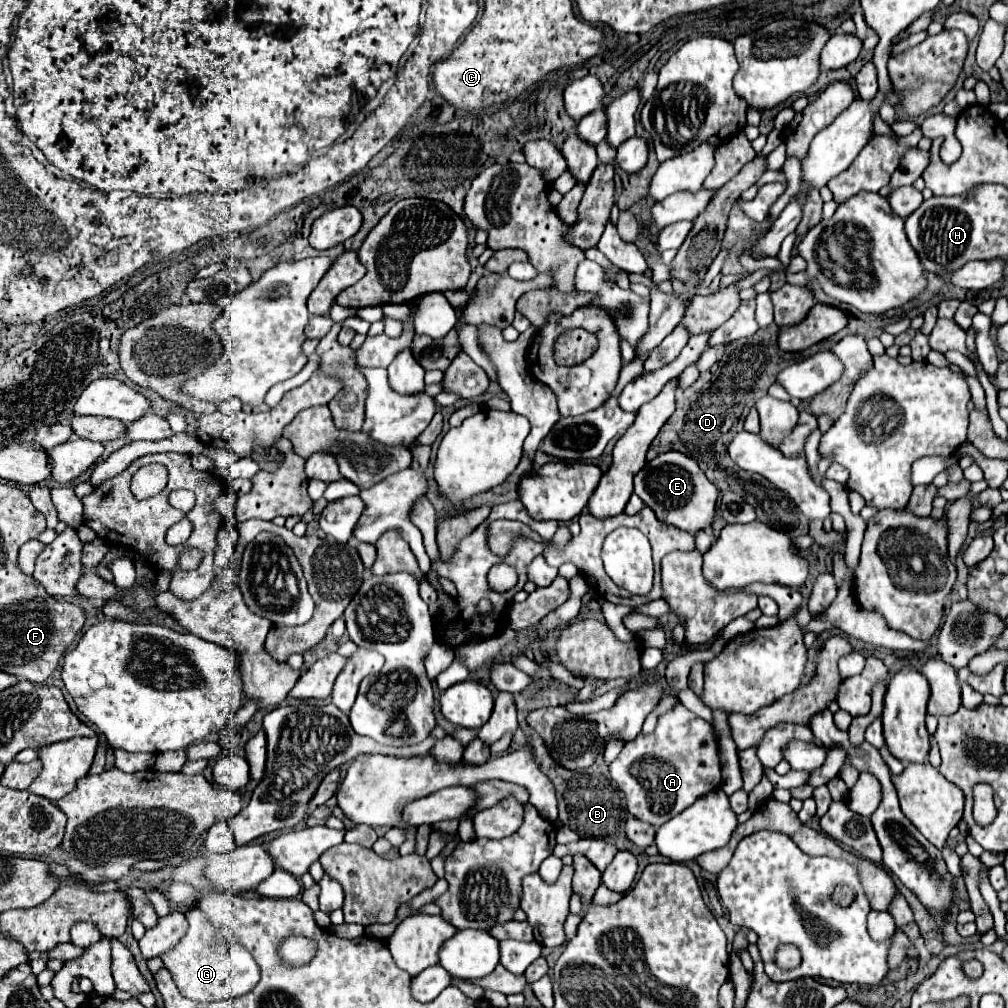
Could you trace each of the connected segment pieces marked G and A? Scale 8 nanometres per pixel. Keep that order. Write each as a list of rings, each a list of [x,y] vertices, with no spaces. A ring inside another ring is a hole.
[[[199,908],[189,910],[185,916],[189,920],[187,934],[173,950],[163,954],[165,968],[171,972],[179,992],[199,1002],[227,1000],[247,994],[261,976],[261,970],[251,954],[239,944],[231,944],[227,948],[217,946],[217,930],[211,926],[211,922],[207,922],[207,916]]]
[[[677,702],[669,712],[659,716],[657,728],[651,734],[647,736],[639,734],[635,740],[627,742],[621,754],[609,766],[609,770],[611,770],[611,778],[617,782],[617,788],[625,794],[629,814],[659,828],[661,824],[669,822],[673,816],[689,808],[697,798],[719,788],[721,764],[719,764],[719,746],[713,726],[703,718],[695,716],[693,712],[689,712],[681,702]]]

